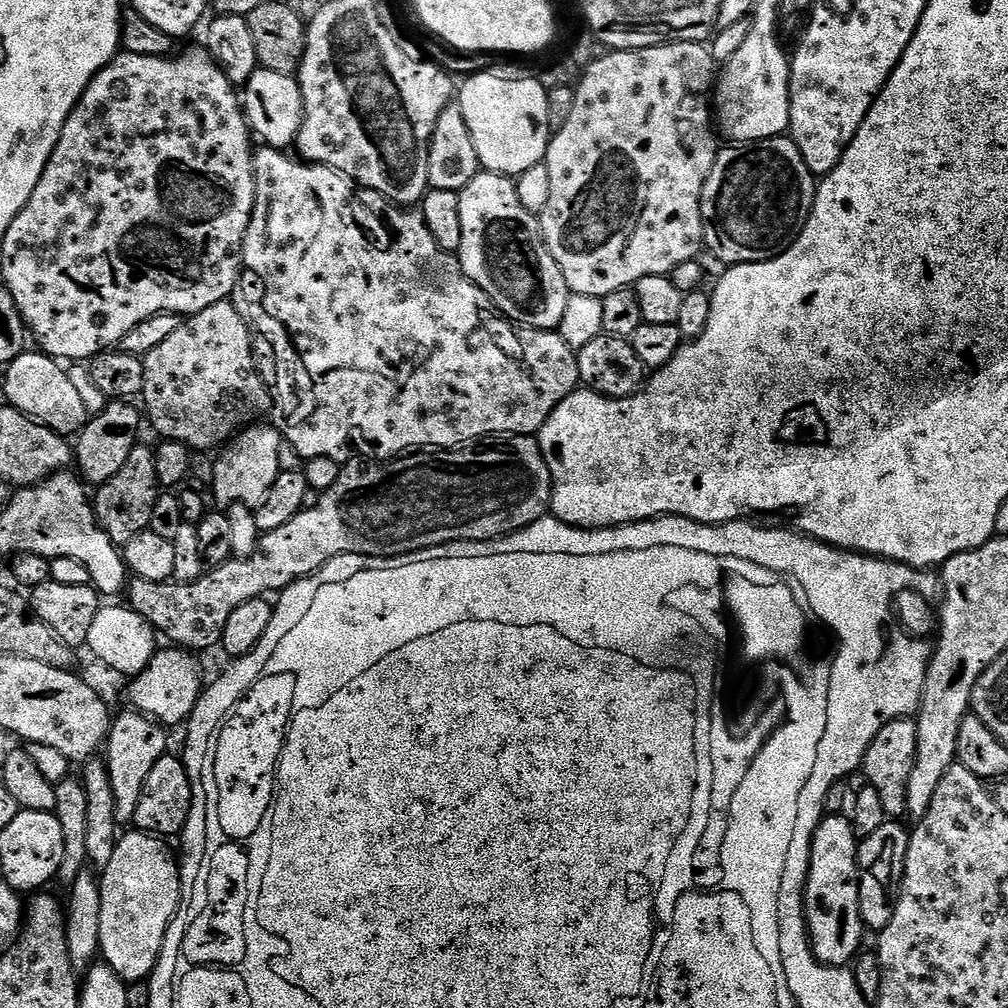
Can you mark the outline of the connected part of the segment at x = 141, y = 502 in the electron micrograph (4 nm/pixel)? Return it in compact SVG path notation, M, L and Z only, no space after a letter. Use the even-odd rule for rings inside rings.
M138 446L130 450L122 470L110 478L110 482L99 485L94 492L94 511L100 529L117 546L125 546L135 535L150 529L150 514L154 514L154 502L162 494L158 482L156 454L151 447Z

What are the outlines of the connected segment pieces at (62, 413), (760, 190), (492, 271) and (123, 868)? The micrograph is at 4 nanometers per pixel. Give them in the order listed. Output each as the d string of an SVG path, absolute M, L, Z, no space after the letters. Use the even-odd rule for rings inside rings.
M25 350L18 358L14 358L12 363L3 369L4 372L4 396L9 405L17 408L22 414L26 414L30 419L37 420L42 426L54 430L59 436L72 438L79 433L80 429L88 423L90 413L86 410L86 402L78 395L78 390L74 387L74 382L70 382L68 368L59 360L53 360L51 356L45 356L39 350Z
M791 135L724 147L717 151L714 170L710 170L710 178L706 178L706 186L702 190L700 209L704 223L704 248L716 254L728 266L763 264L766 260L781 256L800 237L800 231L812 213L818 180L806 166L802 150L798 150Z
M481 170L459 194L462 242L458 259L464 273L491 298L501 316L521 329L559 329L570 295L566 278L562 278L562 270L558 270L558 262L554 262L542 238L537 213L518 202L515 179Z
M128 830L119 837L110 864L99 877L102 894L102 926L100 927L100 956L126 982L147 981L162 954L166 930L176 917L180 905L180 865L177 857L159 836Z

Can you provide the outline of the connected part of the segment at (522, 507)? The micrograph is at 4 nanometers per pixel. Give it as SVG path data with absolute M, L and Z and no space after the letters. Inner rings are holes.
M498 436L485 439L483 442L473 443L471 446L461 446L451 450L432 450L427 454L408 454L391 462L373 462L367 458L350 460L341 467L334 486L330 486L325 492L319 493L315 500L311 506L305 507L304 511L299 512L294 518L290 518L290 522L286 522L286 526L278 526L278 530L263 533L259 537L261 540L256 552L242 557L241 560L239 558L227 560L222 566L205 571L204 575L199 576L194 582L177 584L175 582L164 583L139 578L129 579L126 589L126 597L128 596L128 600L126 600L127 607L133 608L138 614L142 614L142 618L146 618L146 622L150 622L150 626L155 628L163 639L164 636L168 639L165 641L169 645L200 654L203 648L213 647L215 649L219 645L222 630L226 630L226 621L229 620L230 614L234 614L234 610L238 610L238 606L242 606L242 602L258 600L272 594L268 592L279 594L296 583L297 580L303 580L305 576L313 576L319 568L326 566L326 562L330 562L339 556L345 556L346 554L382 556L385 558L389 556L405 556L411 552L421 552L427 548L453 544L459 540L498 540L502 536L509 536L511 532L521 532L526 526L530 526L544 516L549 515L552 507L552 475L546 466L546 458L542 454L540 441L536 436Z

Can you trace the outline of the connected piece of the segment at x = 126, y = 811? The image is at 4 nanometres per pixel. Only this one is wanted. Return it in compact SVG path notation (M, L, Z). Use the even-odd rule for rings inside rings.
M127 711L113 719L106 741L106 763L110 787L114 794L114 814L117 825L120 826L132 824L134 810L138 810L138 798L142 798L142 786L146 778L150 778L150 770L154 770L158 758L162 758L169 751L168 736L164 733L167 731L161 725L143 712Z

